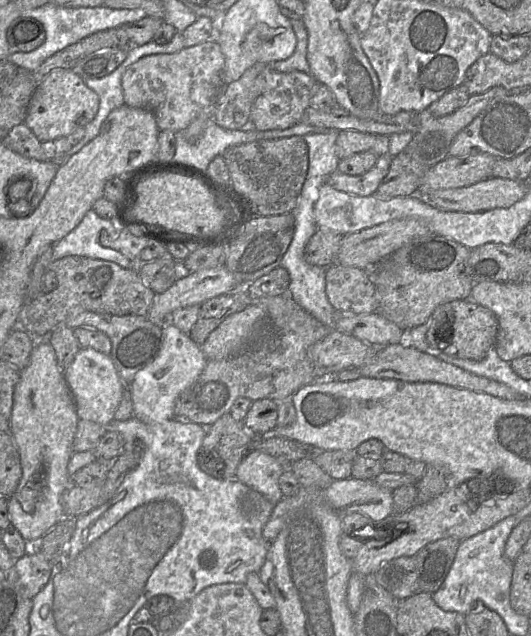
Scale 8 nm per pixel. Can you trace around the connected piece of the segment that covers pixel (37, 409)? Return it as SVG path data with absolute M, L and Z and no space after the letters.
M47 339L37 340L30 361L20 371L19 381L14 389L10 429L20 455L22 476L17 489L8 498L8 513L11 525L29 544L39 542L43 535L66 517L62 495L72 485L67 466L74 453L72 446L79 420L74 398L65 380L64 372L58 365L52 345Z

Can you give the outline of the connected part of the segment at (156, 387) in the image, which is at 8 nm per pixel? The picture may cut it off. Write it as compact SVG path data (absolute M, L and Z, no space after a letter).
M169 321L161 325L163 341L158 355L127 385L133 402L133 417L144 423L162 423L174 419L178 396L199 377L208 362L200 346L188 334Z

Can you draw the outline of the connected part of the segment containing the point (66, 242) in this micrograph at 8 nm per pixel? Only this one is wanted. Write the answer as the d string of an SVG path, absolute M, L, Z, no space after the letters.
M91 209L72 231L52 247L52 259L84 256L111 261L123 268L138 269L137 260L130 261L122 253L101 244L101 239L105 242L115 241L120 229L119 224L101 218Z

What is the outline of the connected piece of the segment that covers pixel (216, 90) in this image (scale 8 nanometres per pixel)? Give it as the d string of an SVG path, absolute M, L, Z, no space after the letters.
M216 40L173 54L145 56L130 65L122 76L124 104L151 111L160 131L183 131L216 102L224 87L224 64L224 55Z

